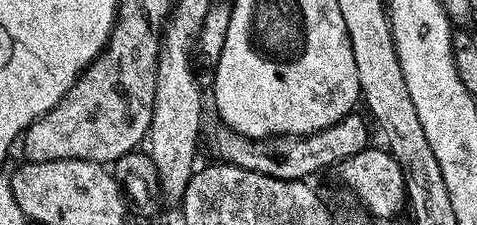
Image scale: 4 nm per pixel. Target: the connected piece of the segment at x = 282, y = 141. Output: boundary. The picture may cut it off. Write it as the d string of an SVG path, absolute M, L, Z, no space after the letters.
M352 113L337 125L321 129L312 135L277 135L274 139L250 139L226 125L208 126L205 131L205 143L211 146L217 157L215 159L220 164L231 164L241 169L252 170L253 173L264 174L265 177L276 178L277 181L311 181L314 175L321 174L326 167L338 168L339 164L344 163L349 157L372 146L372 128L369 125L367 128L366 123L358 115Z

